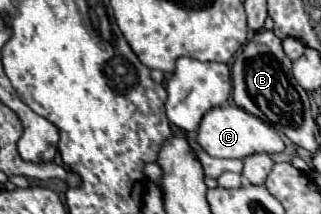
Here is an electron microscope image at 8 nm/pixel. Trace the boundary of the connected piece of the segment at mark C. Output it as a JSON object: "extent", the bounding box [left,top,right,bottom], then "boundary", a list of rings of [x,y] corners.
{"extent":[198,106,284,158],"boundary":[[[222,106],[212,108],[204,114],[198,128],[198,144],[214,158],[246,158],[256,152],[264,154],[280,154],[284,152],[284,142],[276,134],[274,128],[264,124],[260,118],[244,112],[238,106]]]}

